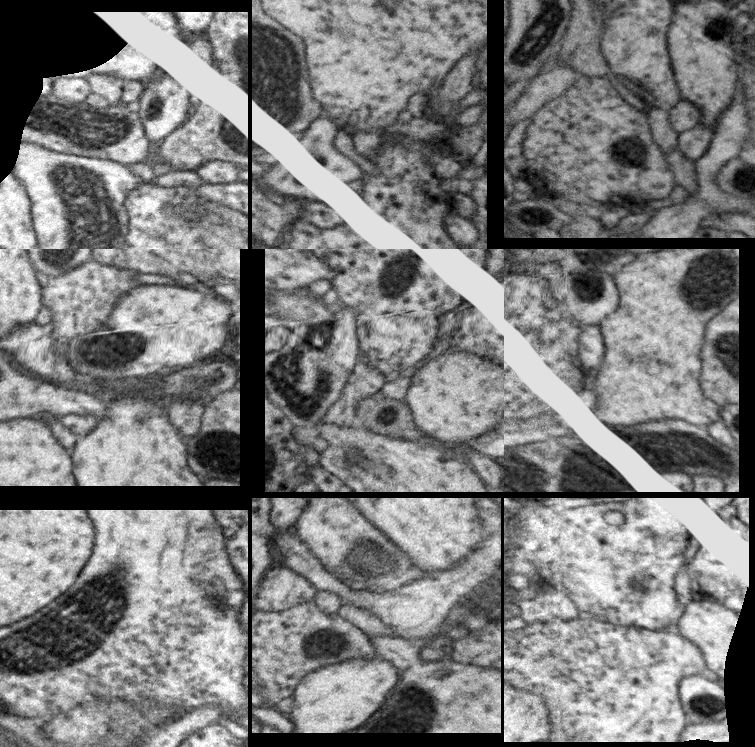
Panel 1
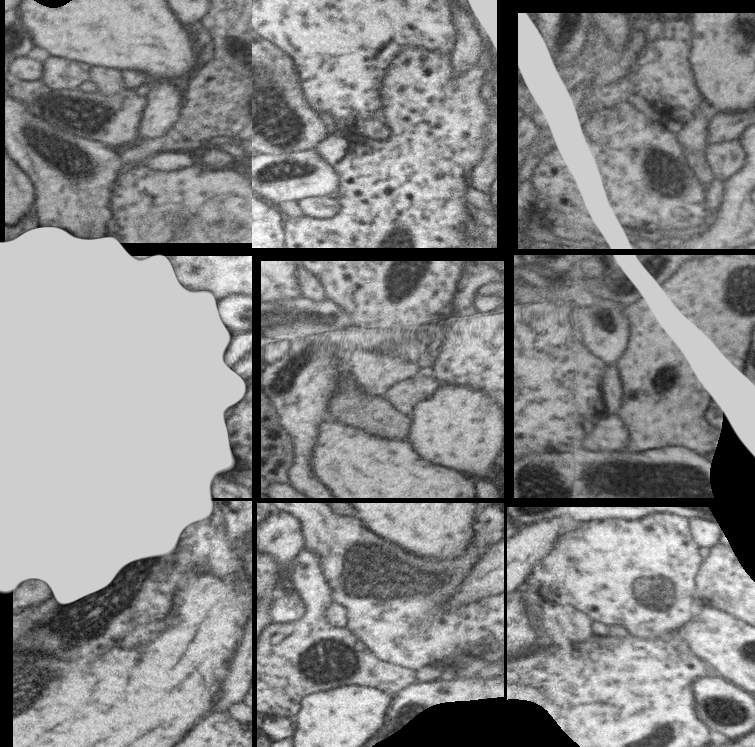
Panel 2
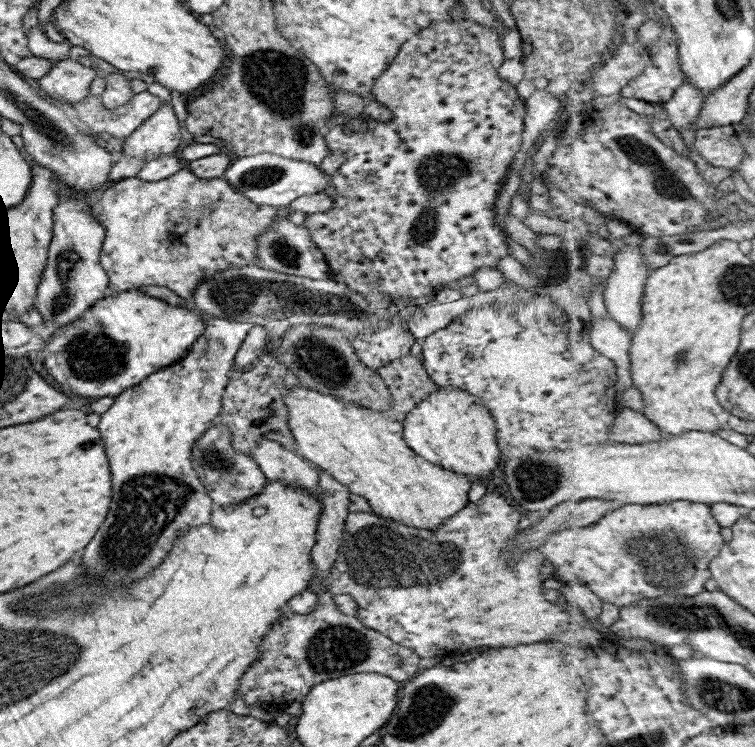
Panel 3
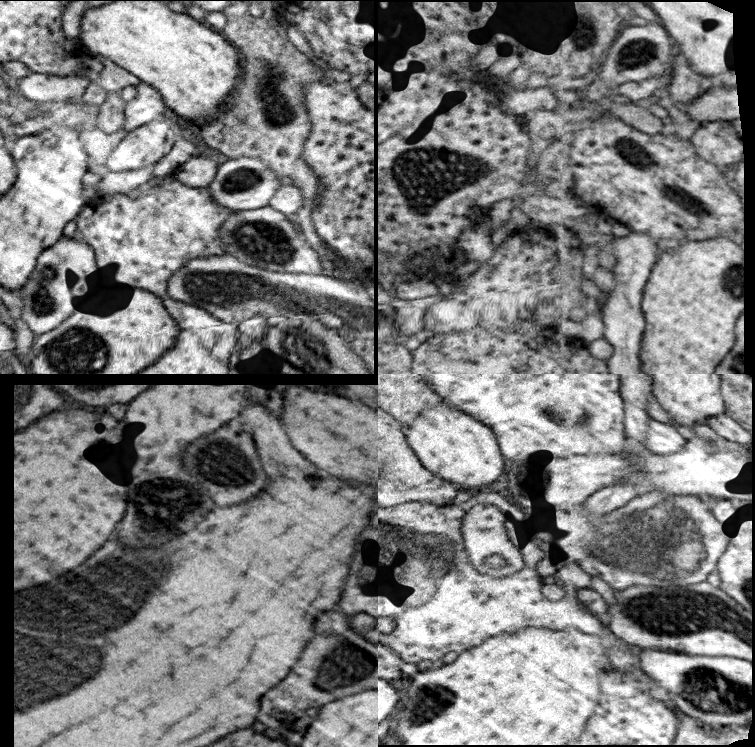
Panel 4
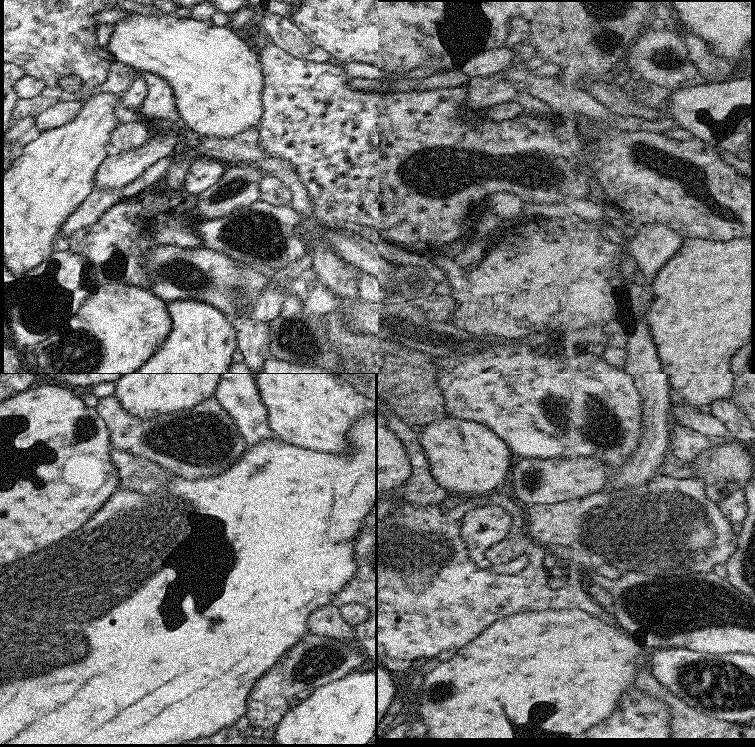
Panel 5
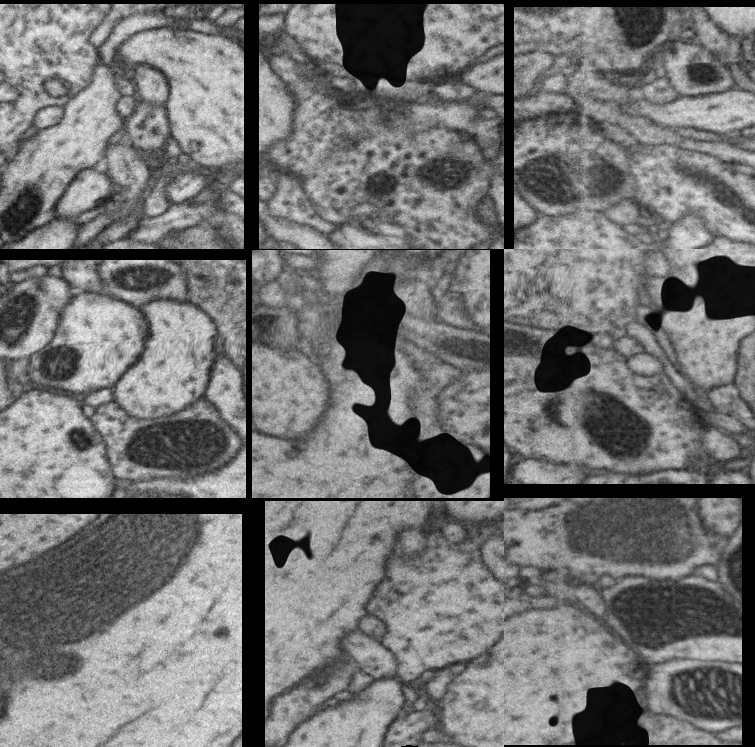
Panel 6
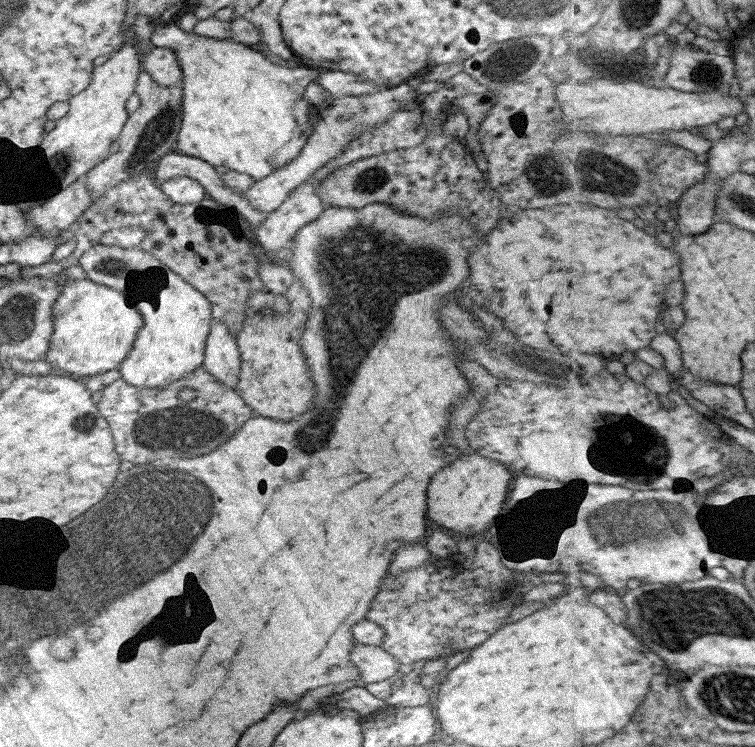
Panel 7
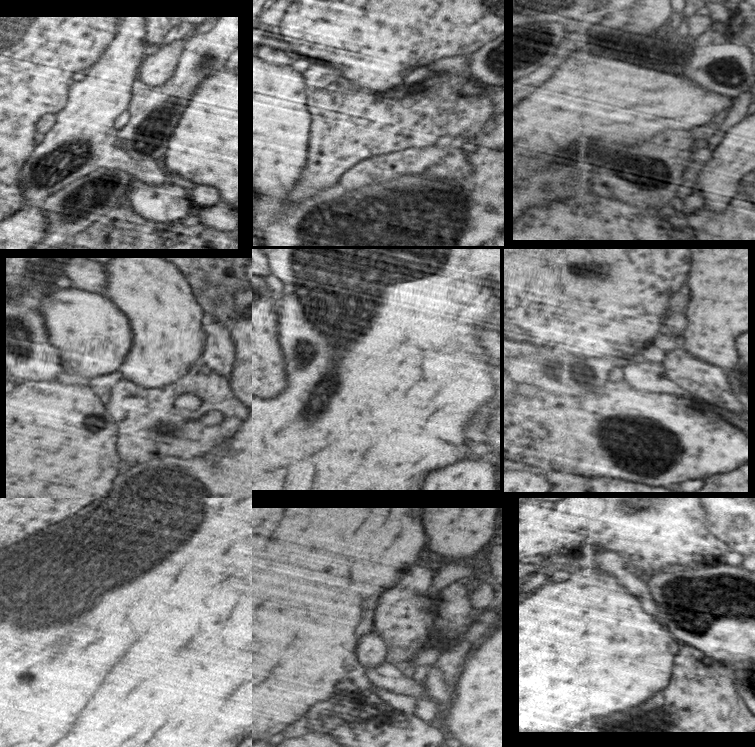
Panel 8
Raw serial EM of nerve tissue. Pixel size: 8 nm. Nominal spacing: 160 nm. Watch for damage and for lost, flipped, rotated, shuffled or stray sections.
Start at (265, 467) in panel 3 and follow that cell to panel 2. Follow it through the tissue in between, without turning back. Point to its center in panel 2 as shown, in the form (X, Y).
(382, 589)

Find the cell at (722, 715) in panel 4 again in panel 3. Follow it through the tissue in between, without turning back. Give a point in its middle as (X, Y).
(726, 693)

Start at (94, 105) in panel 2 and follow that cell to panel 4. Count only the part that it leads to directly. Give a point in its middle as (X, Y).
(148, 105)

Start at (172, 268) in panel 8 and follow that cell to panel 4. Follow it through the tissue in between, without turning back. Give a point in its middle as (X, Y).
(209, 390)

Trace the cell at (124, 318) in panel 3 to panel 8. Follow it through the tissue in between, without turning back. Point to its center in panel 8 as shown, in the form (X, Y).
(93, 336)

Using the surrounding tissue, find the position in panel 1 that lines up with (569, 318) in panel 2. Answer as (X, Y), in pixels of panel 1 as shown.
(559, 291)

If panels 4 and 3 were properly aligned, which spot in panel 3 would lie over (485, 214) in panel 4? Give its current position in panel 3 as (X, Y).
(496, 213)

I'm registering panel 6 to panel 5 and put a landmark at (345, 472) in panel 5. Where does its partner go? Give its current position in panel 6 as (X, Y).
(334, 477)

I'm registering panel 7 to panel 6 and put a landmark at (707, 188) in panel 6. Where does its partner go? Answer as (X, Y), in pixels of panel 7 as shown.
(697, 181)

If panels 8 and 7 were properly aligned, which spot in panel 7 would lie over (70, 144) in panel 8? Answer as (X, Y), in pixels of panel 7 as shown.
(84, 128)

